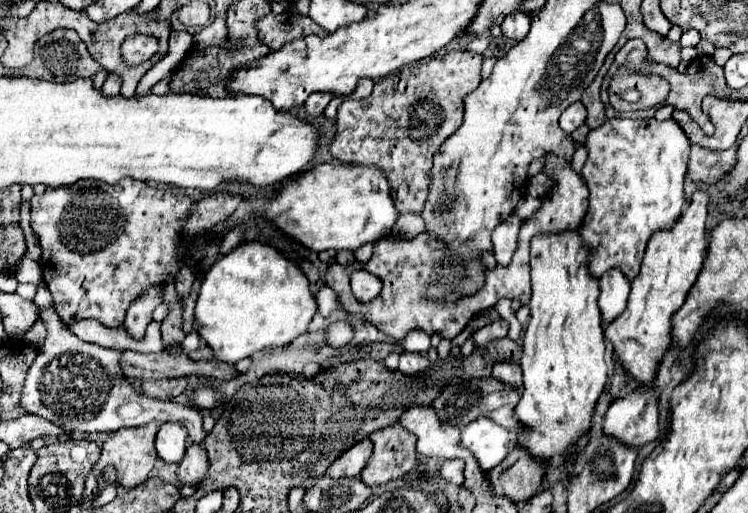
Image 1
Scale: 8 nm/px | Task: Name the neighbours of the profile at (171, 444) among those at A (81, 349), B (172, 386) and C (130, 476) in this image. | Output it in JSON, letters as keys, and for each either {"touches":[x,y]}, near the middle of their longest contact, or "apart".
{"A":{"touches":[178,424]},"B":"apart","C":{"touches":[154,442]}}

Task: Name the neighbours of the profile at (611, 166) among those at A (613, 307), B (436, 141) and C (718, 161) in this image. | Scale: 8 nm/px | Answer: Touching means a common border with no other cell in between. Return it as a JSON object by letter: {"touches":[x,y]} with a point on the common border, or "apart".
{"A":{"touches":[621,273]},"B":"apart","C":{"touches":[686,169]}}

